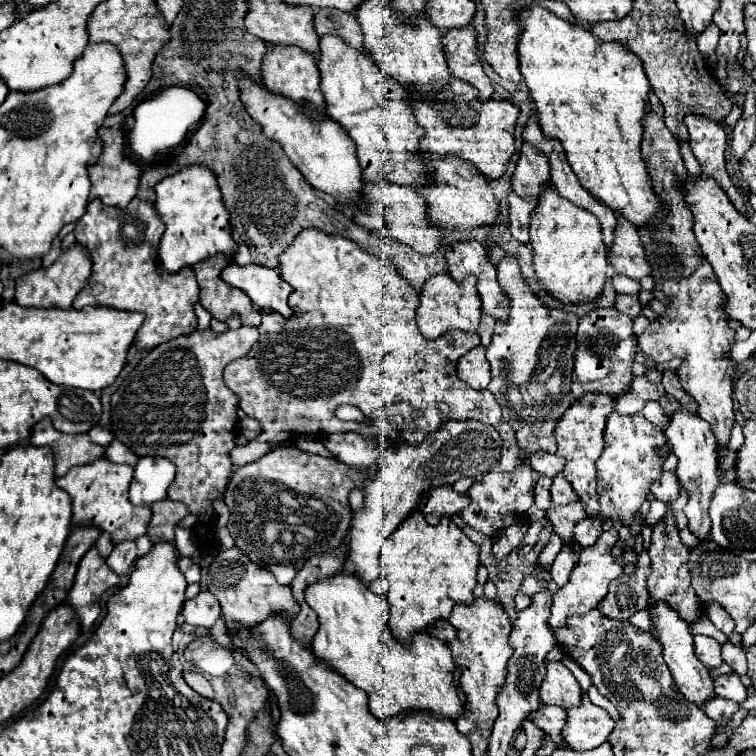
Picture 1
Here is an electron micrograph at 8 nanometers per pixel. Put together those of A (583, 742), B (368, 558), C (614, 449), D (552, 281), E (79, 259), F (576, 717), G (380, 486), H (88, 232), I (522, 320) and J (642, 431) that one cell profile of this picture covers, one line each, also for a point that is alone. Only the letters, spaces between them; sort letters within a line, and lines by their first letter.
A F
B G
C J
D
E
H
I

